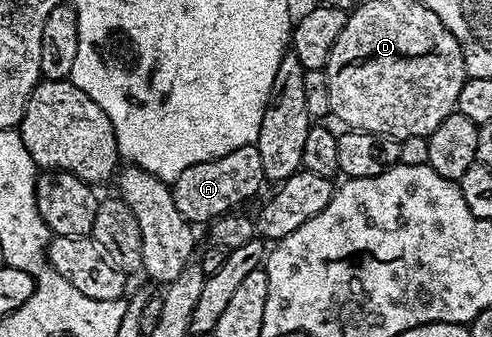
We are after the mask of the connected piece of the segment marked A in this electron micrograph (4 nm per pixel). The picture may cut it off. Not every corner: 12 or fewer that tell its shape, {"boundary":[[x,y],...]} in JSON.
{"boundary":[[257,144],[180,171],[176,211],[212,222],[265,181]]}

